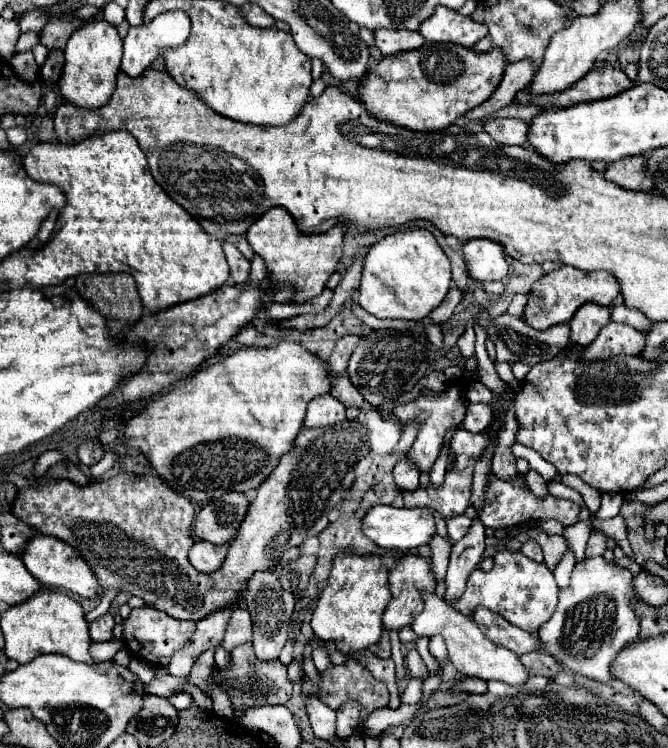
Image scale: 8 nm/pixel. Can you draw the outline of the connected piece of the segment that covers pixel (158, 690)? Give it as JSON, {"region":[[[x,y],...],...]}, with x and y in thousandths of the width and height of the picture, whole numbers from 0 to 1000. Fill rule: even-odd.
{"region":[[[249,904],[240,909],[228,909],[225,914],[216,914],[216,925],[219,928],[234,928],[234,930],[260,930],[263,925],[269,925],[269,920],[275,917],[275,912],[284,914],[284,909],[278,906],[260,906],[260,904]]]}

